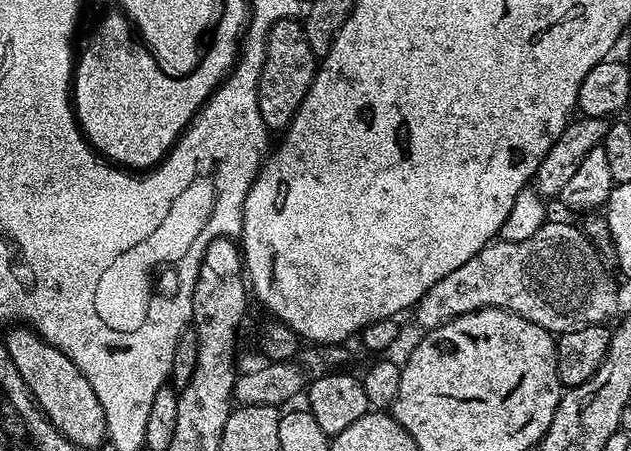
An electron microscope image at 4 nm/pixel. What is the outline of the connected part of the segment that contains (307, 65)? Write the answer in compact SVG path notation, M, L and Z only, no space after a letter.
M285 18L271 28L266 37L266 59L260 72L258 103L260 116L267 131L285 131L296 116L304 96L314 79L316 55L306 39L306 27L301 21Z

